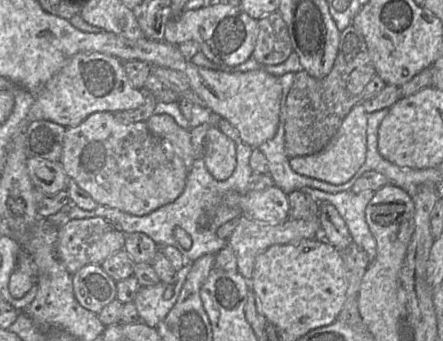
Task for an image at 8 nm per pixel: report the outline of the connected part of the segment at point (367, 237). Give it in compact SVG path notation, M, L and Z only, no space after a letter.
M303 187L300 191L309 194L317 203L329 202L334 205L345 221L353 241L367 253L371 261L376 258L376 240L365 217L366 207L375 191L364 190L354 193L350 189L338 193L328 193L311 187Z

